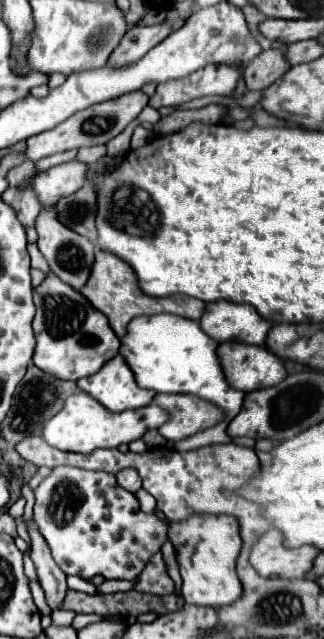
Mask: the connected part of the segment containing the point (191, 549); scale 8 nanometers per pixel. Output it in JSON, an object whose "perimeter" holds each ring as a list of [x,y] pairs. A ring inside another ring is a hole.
{"perimeter":[[[208,515],[188,517],[188,521],[170,521],[170,541],[176,551],[176,561],[182,575],[182,597],[194,605],[230,605],[240,597],[240,581],[236,575],[236,559],[242,547],[240,527],[234,517]]]}

